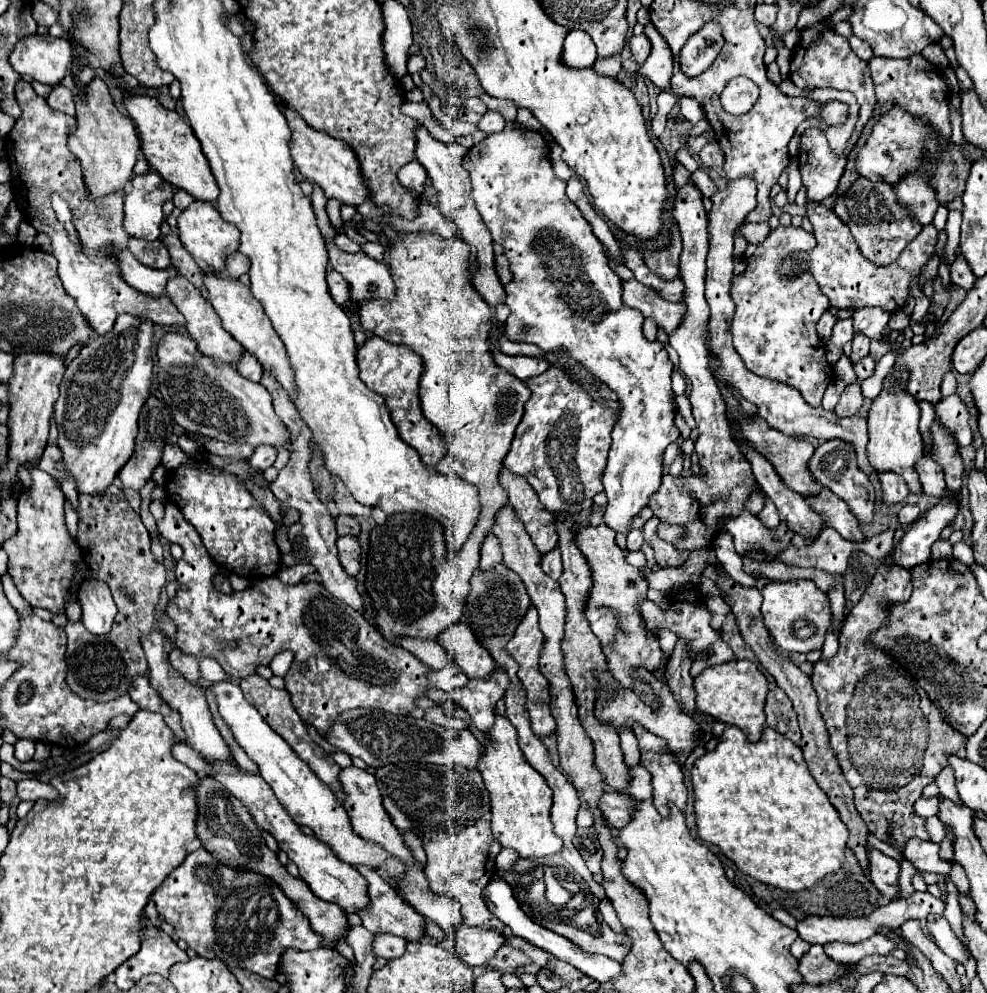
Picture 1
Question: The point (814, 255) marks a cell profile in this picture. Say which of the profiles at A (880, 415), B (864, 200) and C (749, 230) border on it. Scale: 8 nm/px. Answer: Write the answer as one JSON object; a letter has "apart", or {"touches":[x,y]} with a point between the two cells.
{"A":"apart","B":{"touches":[860,249]},"C":"apart"}

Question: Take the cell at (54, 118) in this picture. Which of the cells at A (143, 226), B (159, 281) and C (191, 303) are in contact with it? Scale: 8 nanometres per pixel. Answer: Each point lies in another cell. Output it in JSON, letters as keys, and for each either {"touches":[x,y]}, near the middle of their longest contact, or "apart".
{"A":{"touches":[123,218]},"B":{"touches":[125,278]},"C":{"touches":[175,308]}}

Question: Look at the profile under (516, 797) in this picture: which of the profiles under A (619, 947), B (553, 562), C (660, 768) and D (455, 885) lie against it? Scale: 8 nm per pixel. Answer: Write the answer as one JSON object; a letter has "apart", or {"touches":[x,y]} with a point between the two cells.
{"A":{"touches":[529,857]},"B":"apart","C":"apart","D":{"touches":[489,808]}}

